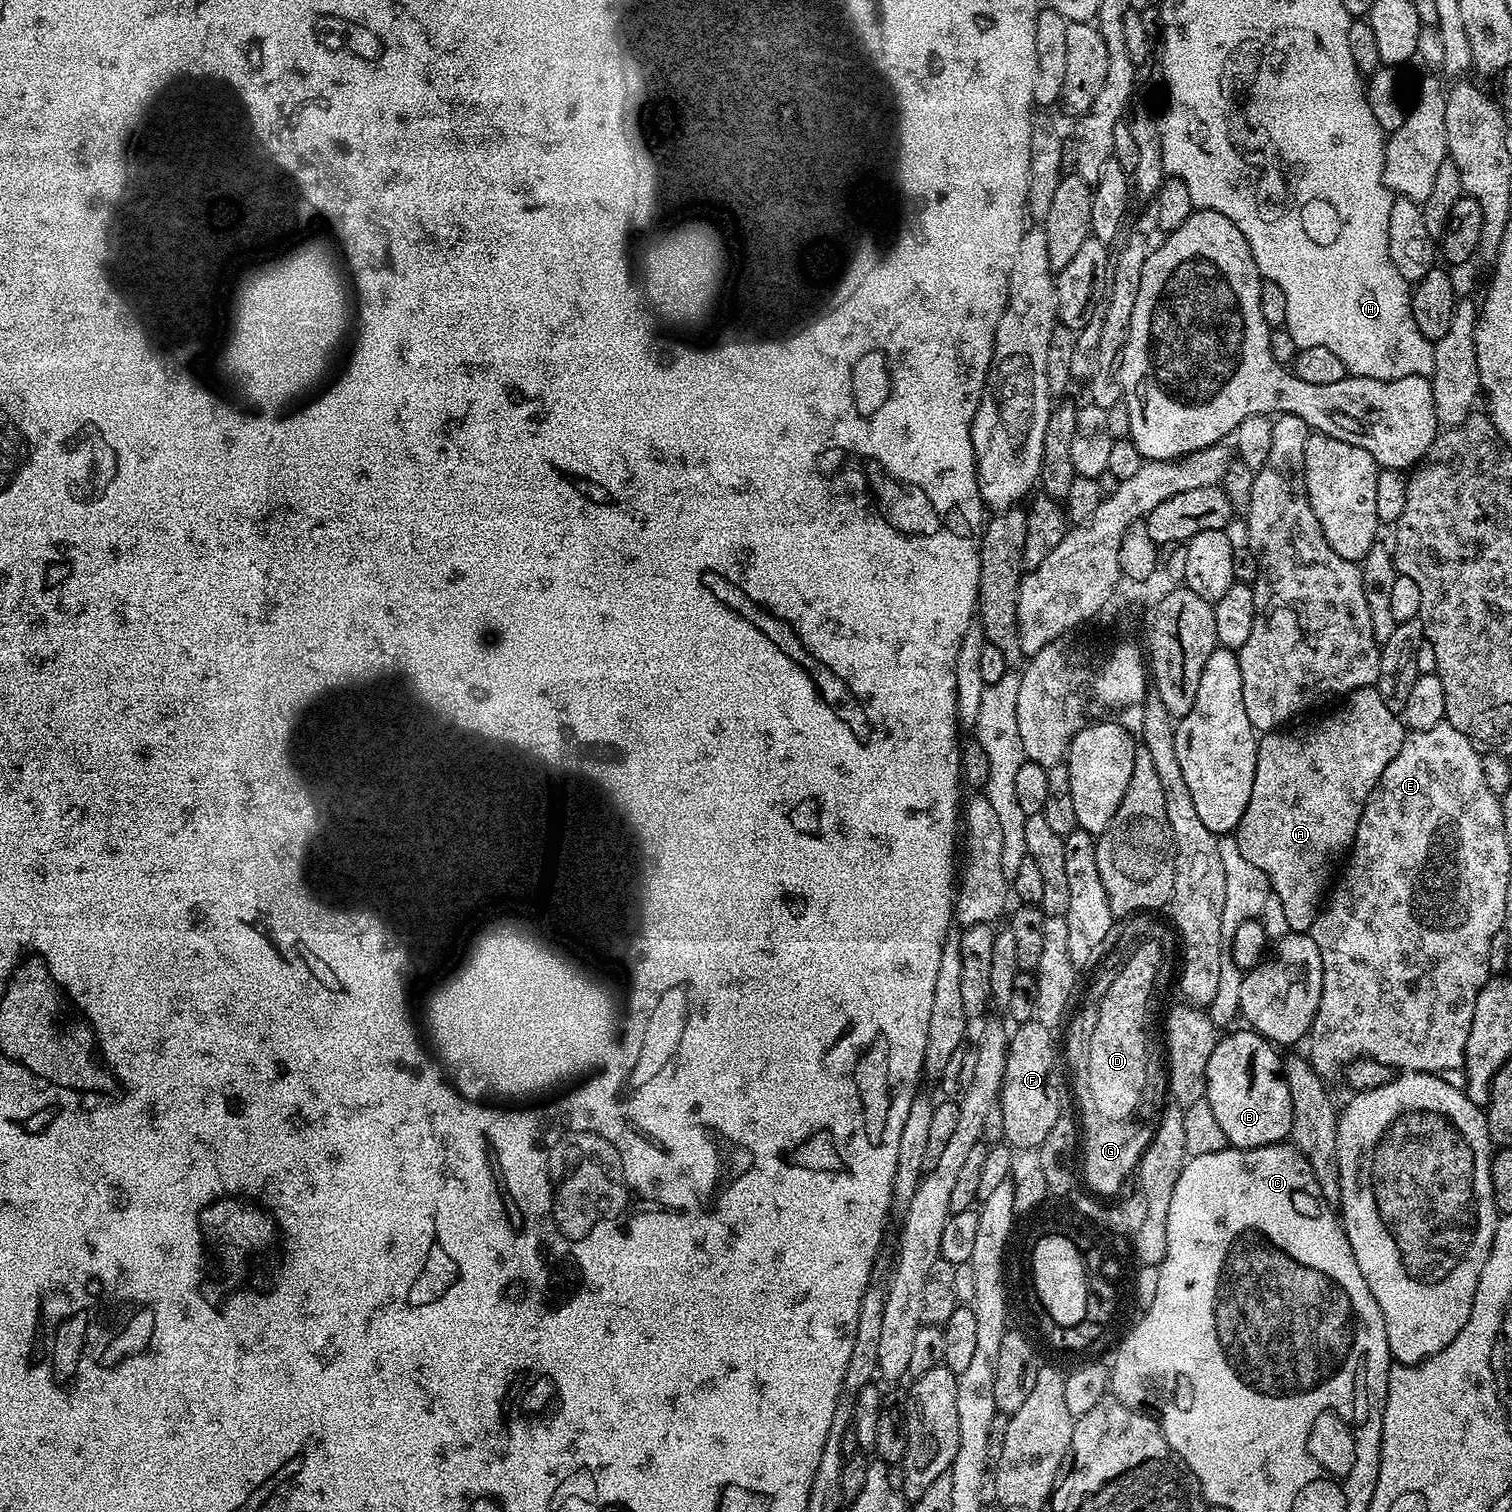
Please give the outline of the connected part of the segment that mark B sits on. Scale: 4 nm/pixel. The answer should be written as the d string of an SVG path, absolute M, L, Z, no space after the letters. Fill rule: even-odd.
M1243 1030L1244 1032L1229 1031L1229 1036L1221 1035L1214 1046L1214 1054L1210 1054L1210 1062L1206 1066L1206 1099L1210 1110L1214 1110L1218 1123L1222 1126L1222 1130L1226 1134L1229 1145L1234 1148L1257 1148L1258 1146L1266 1146L1267 1144L1278 1144L1287 1141L1292 1134L1292 1107L1290 1106L1290 1090L1284 1081L1284 1073L1282 1071L1281 1053L1274 1047L1272 1041L1267 1040L1259 1032L1251 1030Z

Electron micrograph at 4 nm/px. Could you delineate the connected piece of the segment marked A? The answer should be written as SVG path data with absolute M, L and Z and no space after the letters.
M1375 686L1354 690L1340 706L1337 712L1330 713L1325 720L1309 728L1300 728L1297 732L1277 730L1259 737L1254 790L1250 790L1246 814L1242 814L1242 822L1234 833L1238 850L1242 850L1242 858L1248 859L1253 866L1258 866L1258 870L1262 870L1262 874L1266 874L1271 895L1282 902L1290 932L1311 933L1314 918L1320 915L1322 901L1333 883L1332 871L1336 863L1338 868L1345 859L1346 850L1351 849L1362 810L1378 778L1382 778L1382 770L1386 770L1386 766L1394 762L1394 754L1402 750L1406 735L1403 719L1387 708Z

